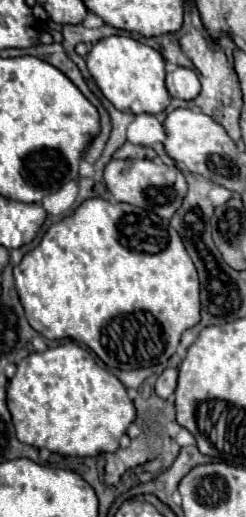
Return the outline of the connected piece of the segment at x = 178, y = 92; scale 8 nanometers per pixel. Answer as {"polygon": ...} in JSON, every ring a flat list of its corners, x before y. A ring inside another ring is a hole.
{"polygon":[[176,68,174,72,166,74,166,88,174,98,194,100,200,94,200,80,196,70]]}

